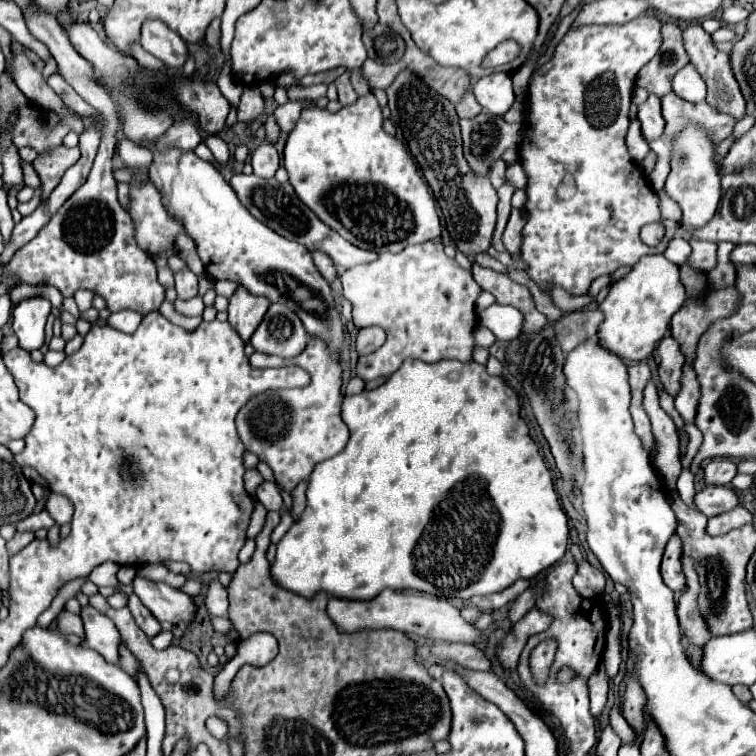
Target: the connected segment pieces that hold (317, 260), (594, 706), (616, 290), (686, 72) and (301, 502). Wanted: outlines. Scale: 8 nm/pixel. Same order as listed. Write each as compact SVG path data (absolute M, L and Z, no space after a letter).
M315 251L315 253L311 253L311 255L313 255L313 263L317 265L319 273L321 273L329 283L333 283L333 281L337 279L337 271L335 271L335 263L331 261L331 257L325 255L325 253L321 253L321 251Z
M599 665L599 669L589 679L590 711L595 720L603 715L607 703L607 691L609 691L609 681L605 677L605 667Z
M665 255L641 257L631 271L611 285L609 295L599 305L603 311L603 323L599 325L599 343L623 361L643 361L655 349L669 329L671 315L681 309L687 293L679 279L679 267L665 259Z
M691 63L675 73L675 77L673 77L673 91L681 99L691 101L691 103L705 101L705 83L703 83L701 75L697 73L697 69Z
M308 481L301 482L293 491L293 505L290 510L291 515L297 521L306 507L306 489Z

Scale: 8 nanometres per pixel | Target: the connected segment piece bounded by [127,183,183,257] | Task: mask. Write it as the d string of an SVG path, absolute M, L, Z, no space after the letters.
M151 183L141 187L131 185L131 205L129 215L135 221L137 229L137 243L153 257L161 249L171 253L175 237L183 231L171 215L167 215L165 207L161 205L159 191Z

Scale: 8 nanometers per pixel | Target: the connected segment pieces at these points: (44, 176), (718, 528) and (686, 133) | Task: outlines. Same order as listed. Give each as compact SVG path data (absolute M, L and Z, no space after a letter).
M59 145L55 149L49 149L47 153L37 155L37 159L33 161L33 167L35 167L35 171L39 173L39 179L41 179L41 203L47 201L51 191L59 185L63 173L71 165L75 165L79 157L78 146L69 149L65 145Z
M737 505L735 509L731 509L727 513L711 517L709 525L707 525L707 531L711 535L725 535L725 533L729 533L733 529L739 529L739 527L751 523L751 521L753 521L753 513L749 513L745 507Z
M685 127L673 143L671 173L667 177L665 191L683 209L681 231L683 231L683 239L687 241L691 239L693 231L707 225L717 211L717 203L721 197L721 177L719 177L719 165L713 161L713 153L715 153L715 145L711 145L707 133L699 131L697 127Z

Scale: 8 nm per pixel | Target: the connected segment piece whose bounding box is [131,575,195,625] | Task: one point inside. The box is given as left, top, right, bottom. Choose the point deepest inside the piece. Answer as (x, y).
(168, 605)

